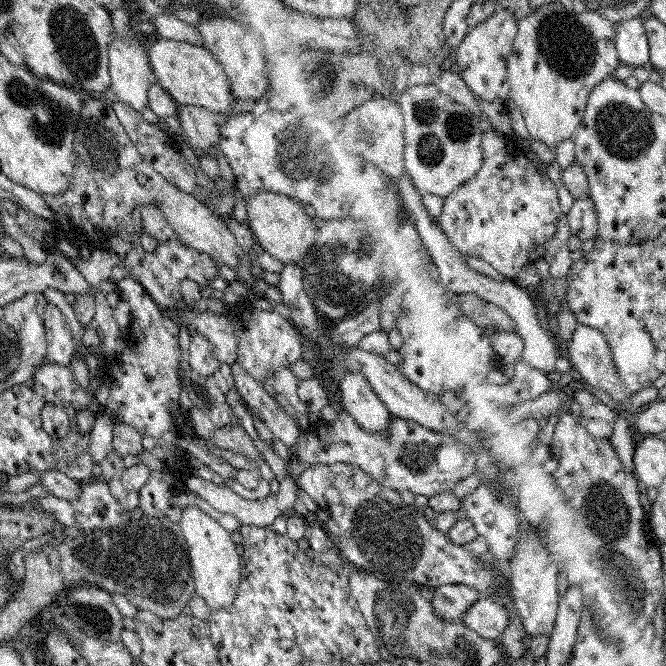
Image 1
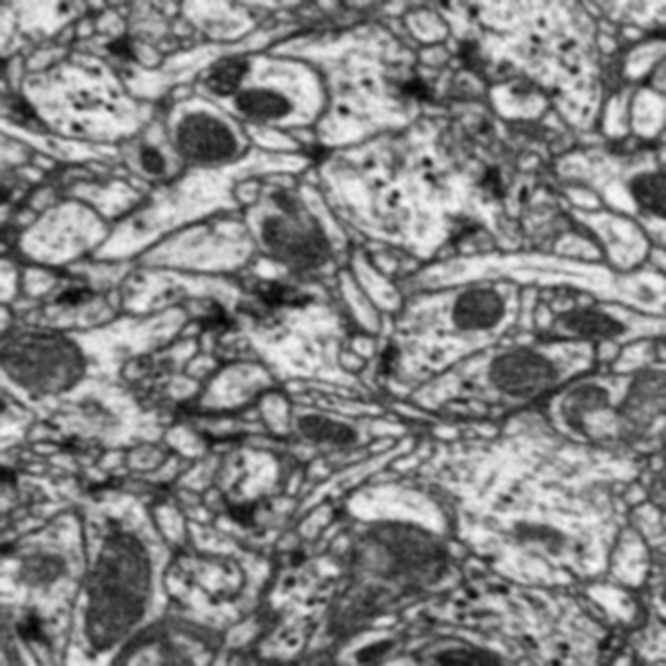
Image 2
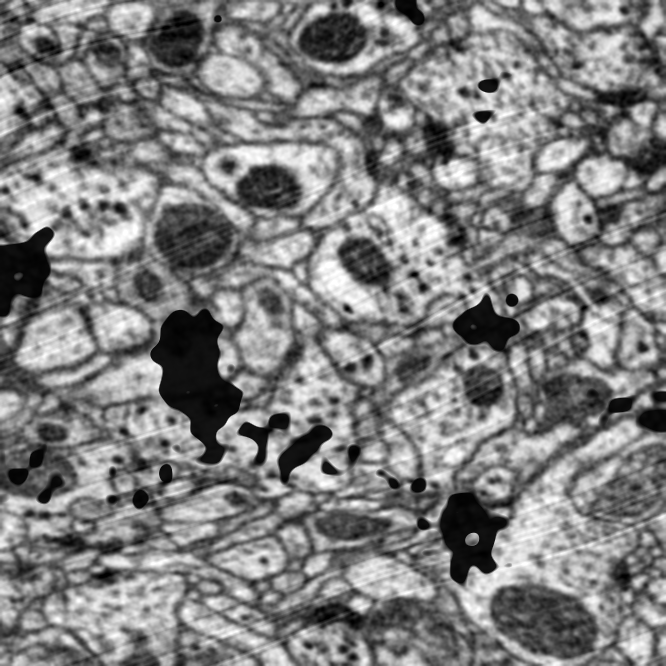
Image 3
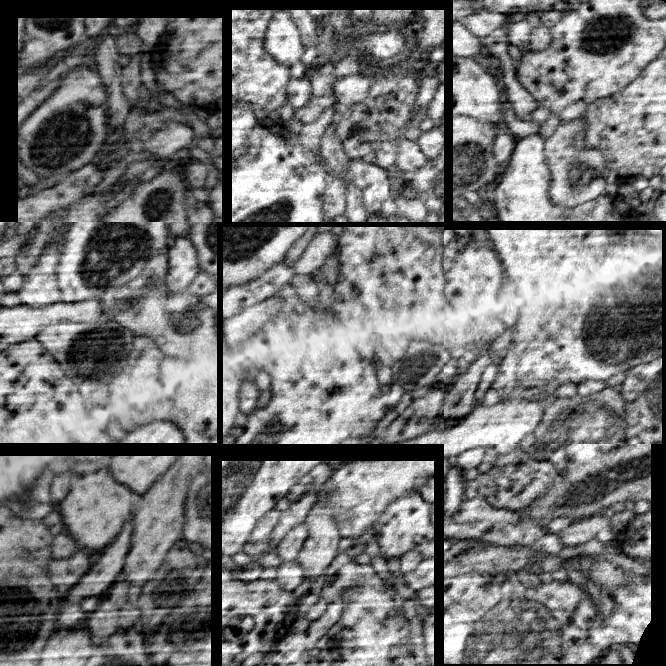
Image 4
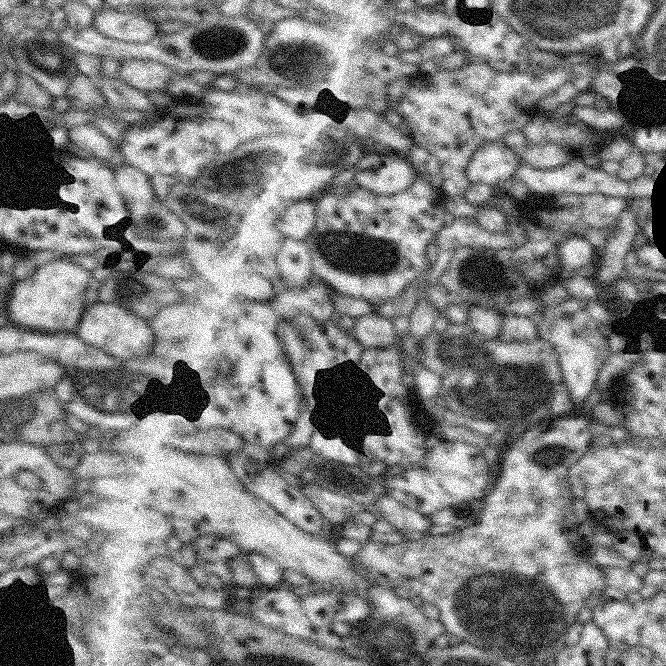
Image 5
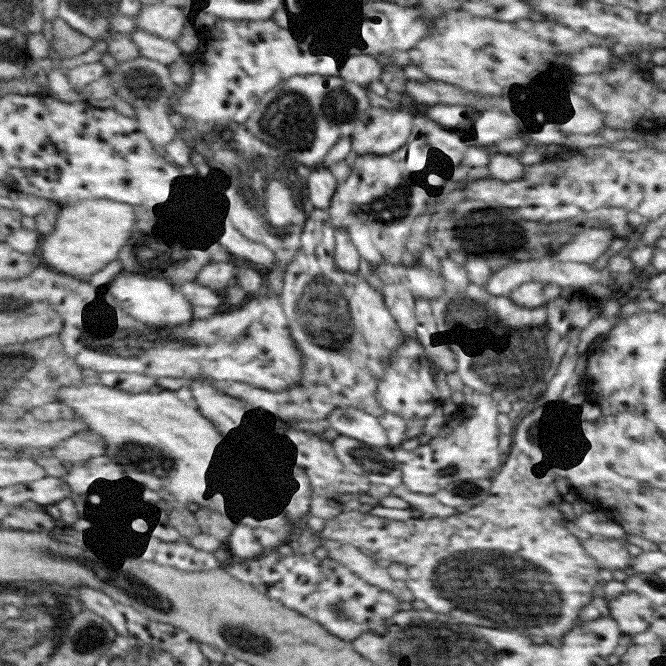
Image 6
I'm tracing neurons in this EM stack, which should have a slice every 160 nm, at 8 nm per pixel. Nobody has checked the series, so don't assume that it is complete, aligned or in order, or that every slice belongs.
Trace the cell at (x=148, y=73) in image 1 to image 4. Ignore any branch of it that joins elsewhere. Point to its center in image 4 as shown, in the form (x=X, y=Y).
(x=67, y=650)

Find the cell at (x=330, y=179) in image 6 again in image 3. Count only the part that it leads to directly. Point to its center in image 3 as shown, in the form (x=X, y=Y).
(x=287, y=252)

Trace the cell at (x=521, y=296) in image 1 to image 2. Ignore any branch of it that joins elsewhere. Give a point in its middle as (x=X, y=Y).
(x=269, y=138)

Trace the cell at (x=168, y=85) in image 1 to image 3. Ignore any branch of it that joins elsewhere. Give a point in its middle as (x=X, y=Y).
(x=63, y=337)

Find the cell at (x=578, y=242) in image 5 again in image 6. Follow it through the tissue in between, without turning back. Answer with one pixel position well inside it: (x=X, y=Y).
(x=589, y=246)

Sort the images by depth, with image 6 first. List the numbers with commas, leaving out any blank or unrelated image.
6, 5, 4, 3, 2, 1

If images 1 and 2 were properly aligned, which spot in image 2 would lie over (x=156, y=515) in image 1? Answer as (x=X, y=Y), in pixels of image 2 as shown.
(x=356, y=538)

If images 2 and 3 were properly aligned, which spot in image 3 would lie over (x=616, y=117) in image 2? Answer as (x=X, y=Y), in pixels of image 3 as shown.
(x=573, y=186)

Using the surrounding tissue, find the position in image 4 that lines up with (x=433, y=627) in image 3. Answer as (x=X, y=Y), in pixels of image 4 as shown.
(x=587, y=409)

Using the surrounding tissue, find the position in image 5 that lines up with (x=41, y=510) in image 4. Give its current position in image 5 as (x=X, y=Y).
(x=1, y=265)

